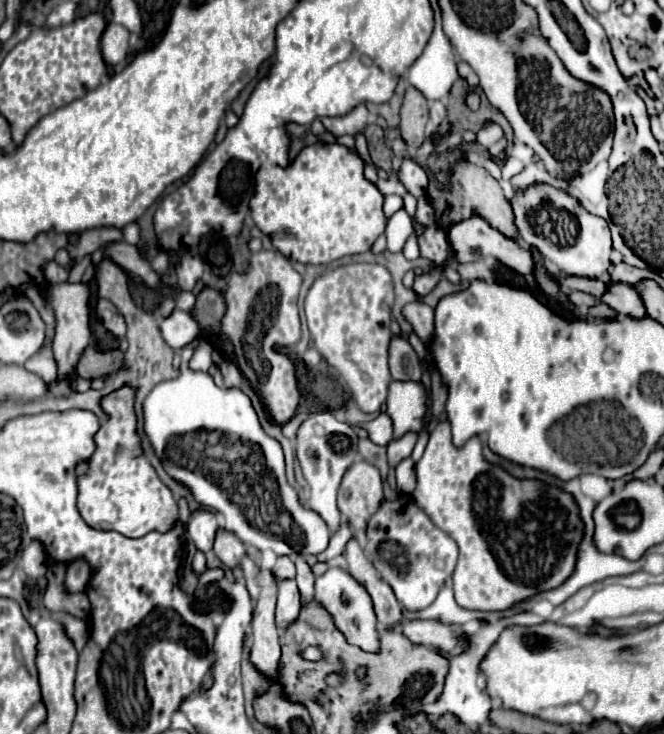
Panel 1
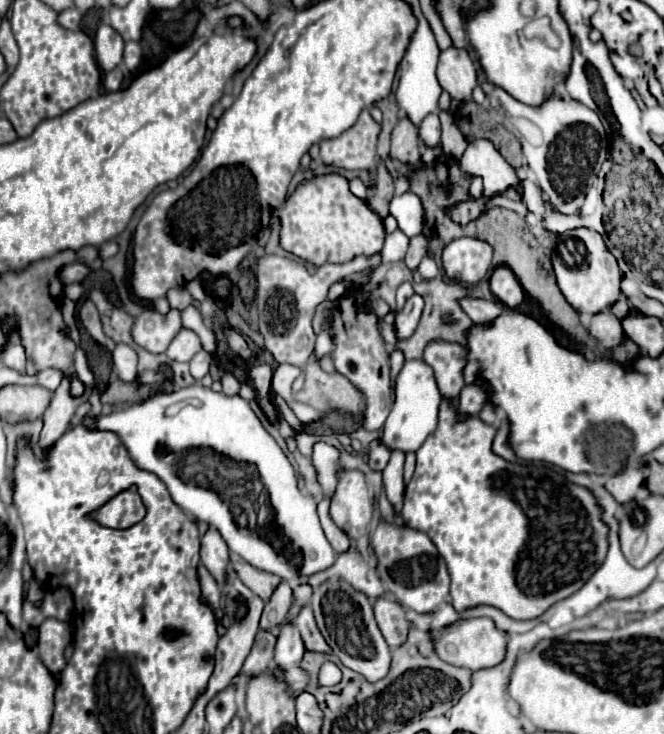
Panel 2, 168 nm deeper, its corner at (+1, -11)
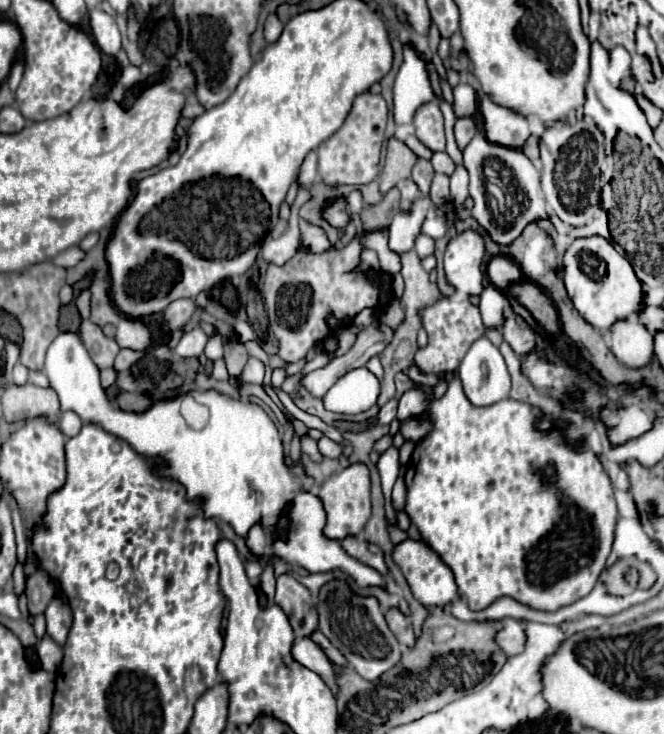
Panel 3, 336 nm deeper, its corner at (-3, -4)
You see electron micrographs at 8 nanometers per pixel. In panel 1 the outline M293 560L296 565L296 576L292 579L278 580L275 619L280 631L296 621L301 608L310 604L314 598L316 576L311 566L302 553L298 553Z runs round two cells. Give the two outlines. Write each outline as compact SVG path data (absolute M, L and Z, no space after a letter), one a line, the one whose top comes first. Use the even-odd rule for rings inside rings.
M298 553L293 560L296 565L296 576L294 579L300 592L300 601L302 606L305 607L314 598L316 576L313 574L311 566L307 563L306 557L302 553Z
M294 578L278 580L275 616L278 630L285 630L293 621L296 621L302 607L296 580Z

